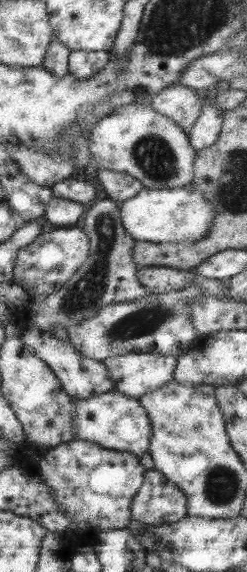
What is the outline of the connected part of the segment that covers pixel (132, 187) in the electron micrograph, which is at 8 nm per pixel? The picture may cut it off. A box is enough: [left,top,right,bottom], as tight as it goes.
[97,168,143,203]

